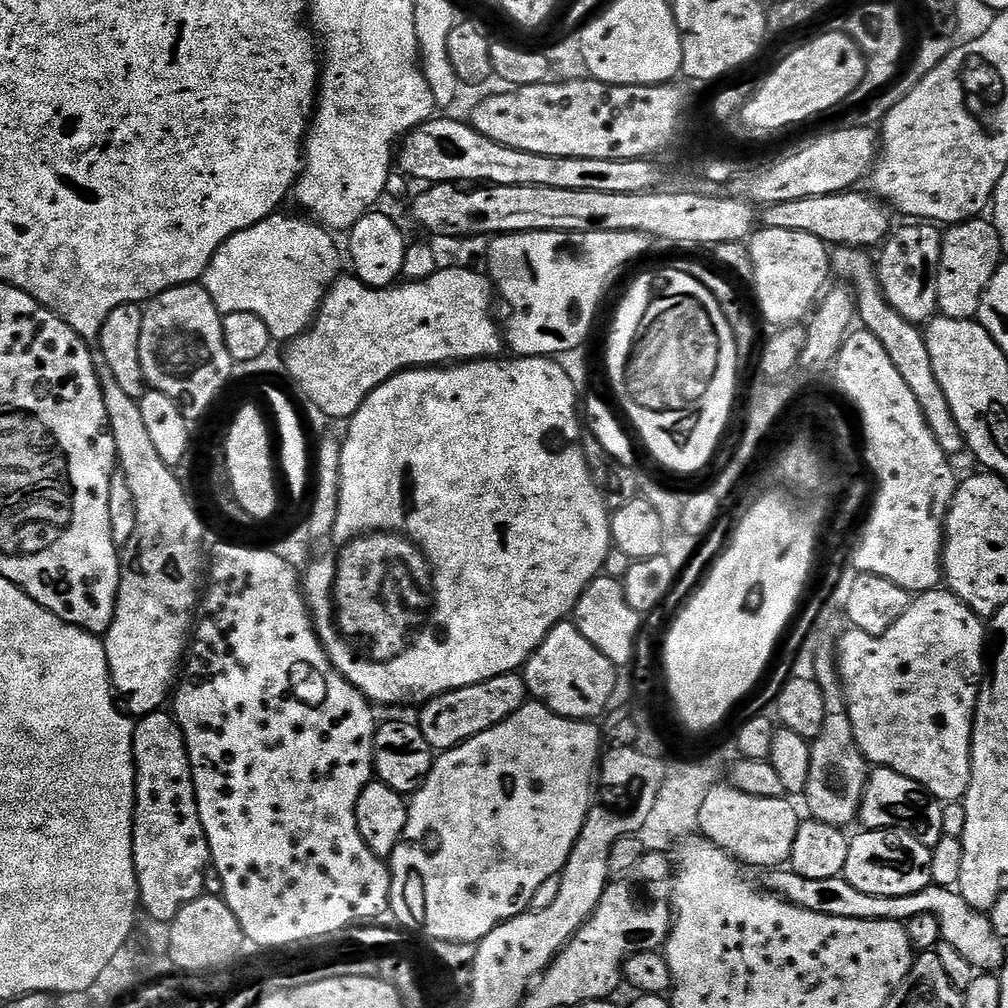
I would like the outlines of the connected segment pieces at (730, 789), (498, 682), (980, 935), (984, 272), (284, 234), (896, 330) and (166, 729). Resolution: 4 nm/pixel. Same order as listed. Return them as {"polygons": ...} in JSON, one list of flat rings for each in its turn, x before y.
{"polygons":[[[717,782,702,801,702,811,698,813,700,823,698,832,720,848,725,848,737,861,744,860,784,860,791,861,794,850,794,834,798,834,801,817,787,804,784,798,762,798,754,794,746,794,731,783]],[[509,674,506,676,495,676,485,682,485,684,471,684,458,690,450,690,441,696,435,696,433,700,428,701,419,709,420,717,418,723,426,742,437,753,448,752,452,748,458,747,462,742,482,734,487,728,492,728,498,722,510,718,529,699,528,687,524,684,523,675]],[[785,870,772,872,768,876,767,891,788,900,794,906,814,910,814,914,826,914,830,918,858,918,859,920,898,920,906,922,915,916,930,914,938,918,940,939,945,944,954,946,966,962,970,962,973,970,995,973,1005,967,1005,941,994,930,991,919,967,904,956,888,937,888,929,886,918,894,905,896,879,896,878,894,862,894,850,882,844,880,843,875,834,878,802,878,802,874]],[[977,218,951,225,943,237,942,258,938,262,936,307,941,316,955,320,973,319,990,278,994,278,996,268,1002,262,1000,235,996,233,996,225,991,219]],[[285,214,267,216,262,222,250,226,246,230,238,230,233,234,233,236,216,251,214,258,210,258,210,266,206,266,202,277,202,286,206,290,206,294,210,294,210,298,214,298,214,306,220,311,221,316,226,317,230,314,254,314,258,318,262,318,262,322,266,322,266,330,270,330,273,338,277,341,284,340,283,342,291,342,311,328,312,321,315,320,316,316,320,313,320,304,324,301,324,295,327,294,333,284,336,283,338,277,341,275,342,269,340,269,340,252,336,249,337,237,333,235,329,229,308,218,299,220,296,216,284,215]],[[833,247,830,252,830,268,833,273,841,276,841,281,847,282,856,297,856,314,859,323,882,346,886,354,890,354,890,362,902,374,906,386,910,386,910,394,918,398,918,406,930,426,930,434,942,446,944,453,949,458,956,458,961,451,965,451,964,435,958,430,958,422,954,422,954,414,950,410,950,402,946,402,946,394,942,394,942,386,938,386,938,377,934,375,934,366,930,366,930,350,926,350,926,338,924,332,915,324,910,324,890,306,890,302,884,296,880,288,880,277,878,275,878,264,875,259,868,257,869,253,863,248,841,248]],[[161,710,159,712,151,712,149,716,141,716,135,721,134,727,132,729,132,733,134,734,134,742,132,743,132,753,134,754,134,758,136,759,136,809,134,810,134,822,132,823,132,853,134,854,134,866,136,867,136,877,138,878,138,886,140,887,140,903,142,905,143,911,148,911,148,914,146,914,147,919,157,920,160,923,171,924,172,920,178,914,178,910,182,910,182,906,184,904,194,902,200,896,205,895,206,888,204,888,204,871,209,871,212,855,210,854,210,850,208,849,208,839,206,838,206,834,204,833,204,827,202,826,202,822,200,821,200,815,198,814,198,802,196,801,196,787,194,786,194,778,192,777,192,767,190,766,190,762,188,761,188,747,186,746,186,742,184,741,184,735,182,734,180,725,176,723,175,715,168,713,167,716,166,713,167,711]]]}

